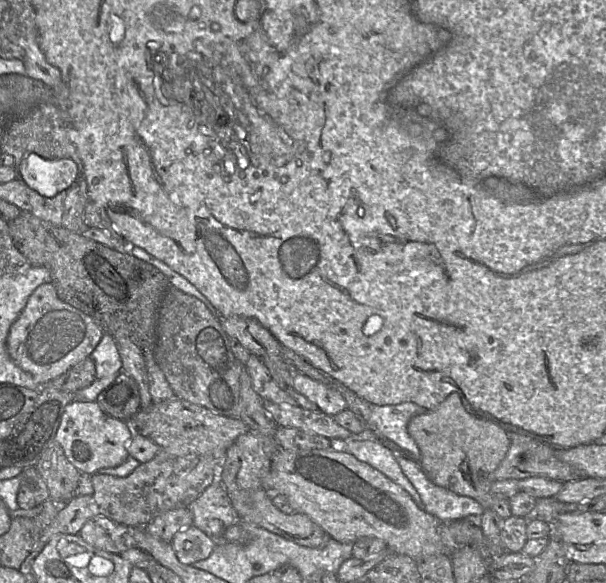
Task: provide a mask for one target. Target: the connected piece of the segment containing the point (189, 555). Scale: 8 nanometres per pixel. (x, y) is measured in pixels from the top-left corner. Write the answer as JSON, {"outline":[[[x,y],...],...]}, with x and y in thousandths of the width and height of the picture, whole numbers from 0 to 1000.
{"outline":[[[318,901],[290,913],[282,935],[292,959],[307,969],[340,959],[356,938],[342,916]]]}

